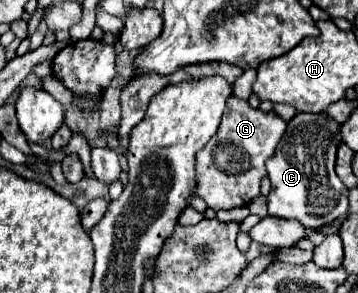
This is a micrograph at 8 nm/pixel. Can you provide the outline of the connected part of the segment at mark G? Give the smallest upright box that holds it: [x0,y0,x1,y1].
[197,95,285,211]

